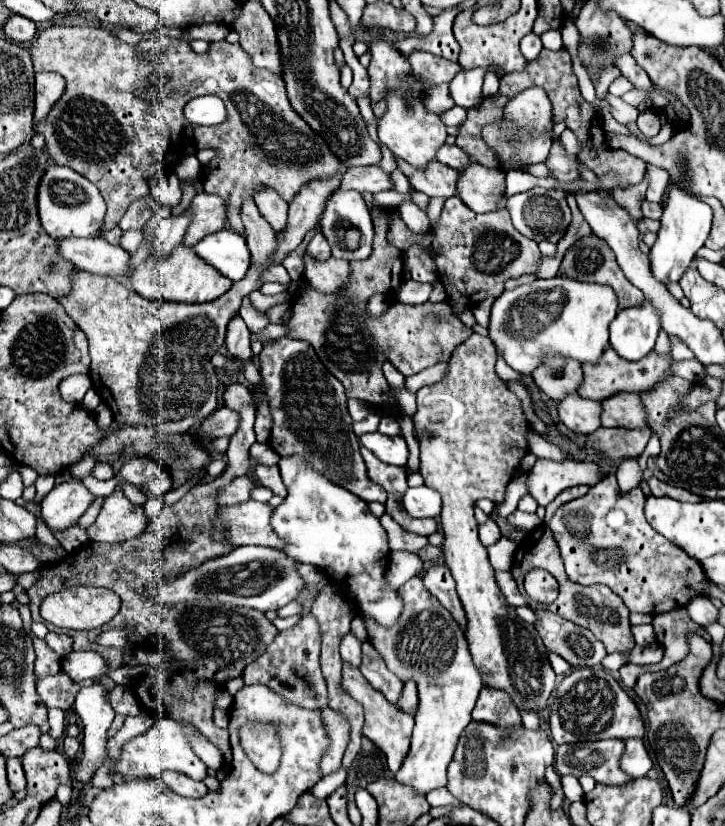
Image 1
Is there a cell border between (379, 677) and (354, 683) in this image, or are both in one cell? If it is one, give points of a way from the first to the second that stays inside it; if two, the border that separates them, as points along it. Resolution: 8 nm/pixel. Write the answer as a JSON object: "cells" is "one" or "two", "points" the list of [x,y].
{"cells":"two","points":[[359,669],[362,675],[364,675],[365,680],[368,680],[374,689],[381,691],[390,703],[397,704]]}

